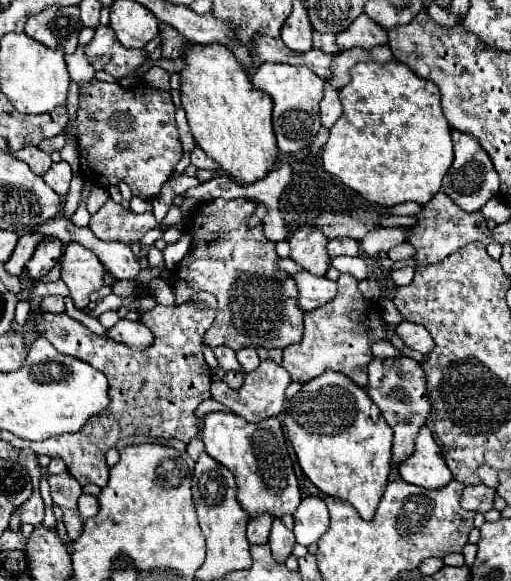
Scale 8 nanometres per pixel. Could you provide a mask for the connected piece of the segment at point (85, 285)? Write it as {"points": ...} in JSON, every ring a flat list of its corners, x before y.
{"points":[[69,243,61,257,61,279,69,287,77,309,85,309,89,293,103,287,105,267,97,255,79,243]]}

